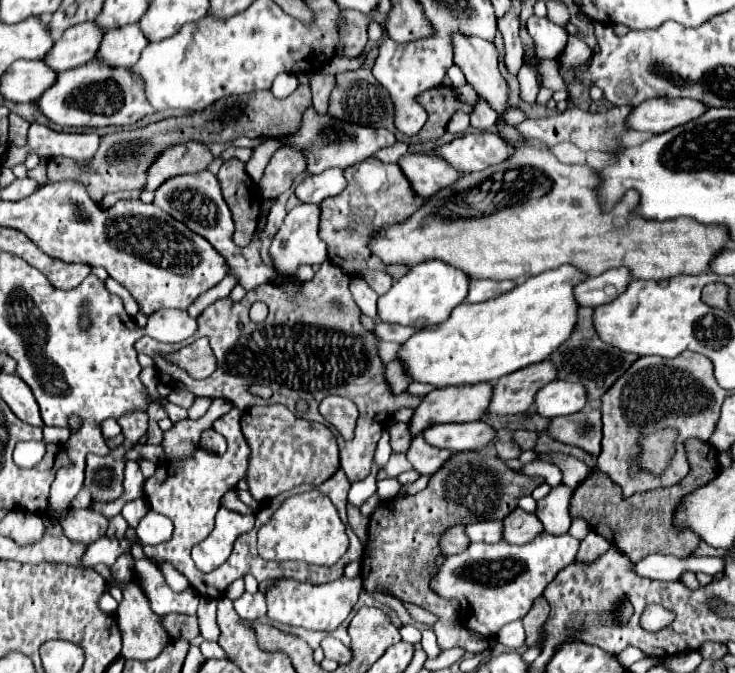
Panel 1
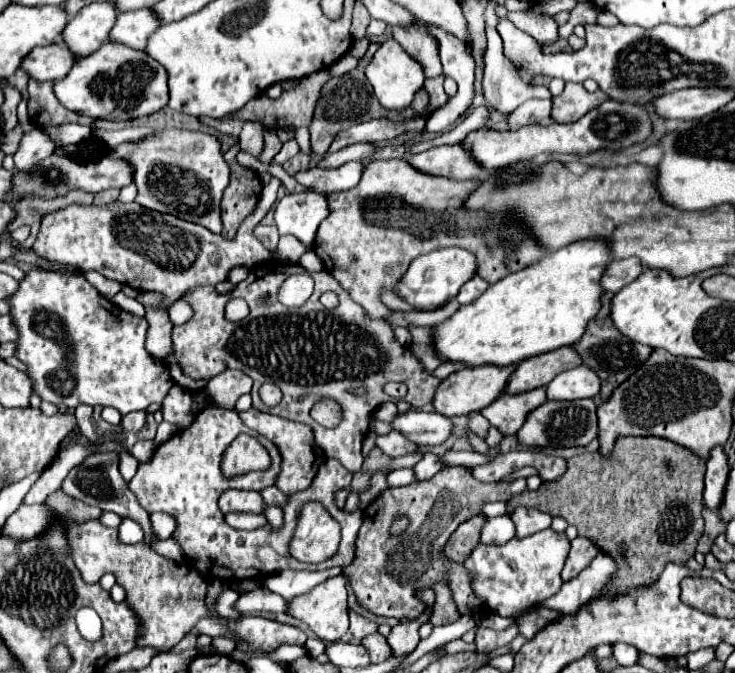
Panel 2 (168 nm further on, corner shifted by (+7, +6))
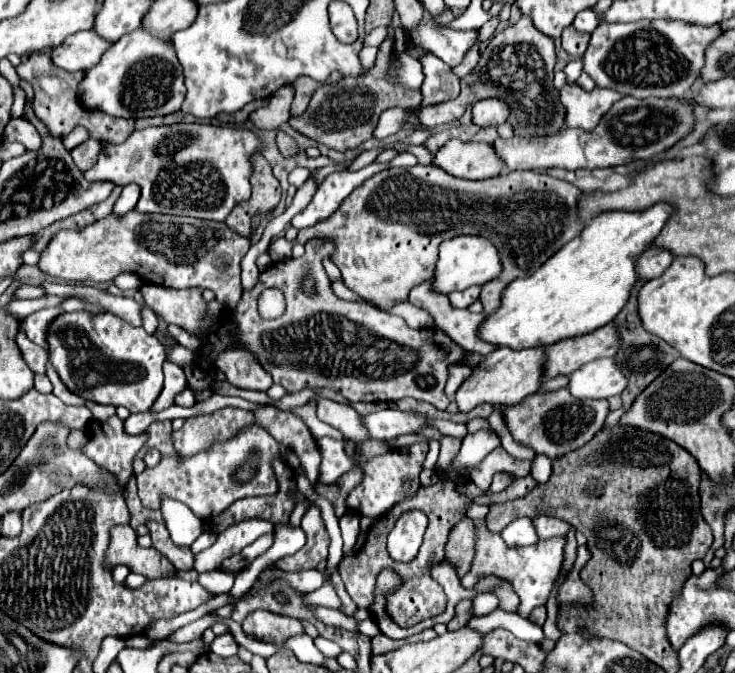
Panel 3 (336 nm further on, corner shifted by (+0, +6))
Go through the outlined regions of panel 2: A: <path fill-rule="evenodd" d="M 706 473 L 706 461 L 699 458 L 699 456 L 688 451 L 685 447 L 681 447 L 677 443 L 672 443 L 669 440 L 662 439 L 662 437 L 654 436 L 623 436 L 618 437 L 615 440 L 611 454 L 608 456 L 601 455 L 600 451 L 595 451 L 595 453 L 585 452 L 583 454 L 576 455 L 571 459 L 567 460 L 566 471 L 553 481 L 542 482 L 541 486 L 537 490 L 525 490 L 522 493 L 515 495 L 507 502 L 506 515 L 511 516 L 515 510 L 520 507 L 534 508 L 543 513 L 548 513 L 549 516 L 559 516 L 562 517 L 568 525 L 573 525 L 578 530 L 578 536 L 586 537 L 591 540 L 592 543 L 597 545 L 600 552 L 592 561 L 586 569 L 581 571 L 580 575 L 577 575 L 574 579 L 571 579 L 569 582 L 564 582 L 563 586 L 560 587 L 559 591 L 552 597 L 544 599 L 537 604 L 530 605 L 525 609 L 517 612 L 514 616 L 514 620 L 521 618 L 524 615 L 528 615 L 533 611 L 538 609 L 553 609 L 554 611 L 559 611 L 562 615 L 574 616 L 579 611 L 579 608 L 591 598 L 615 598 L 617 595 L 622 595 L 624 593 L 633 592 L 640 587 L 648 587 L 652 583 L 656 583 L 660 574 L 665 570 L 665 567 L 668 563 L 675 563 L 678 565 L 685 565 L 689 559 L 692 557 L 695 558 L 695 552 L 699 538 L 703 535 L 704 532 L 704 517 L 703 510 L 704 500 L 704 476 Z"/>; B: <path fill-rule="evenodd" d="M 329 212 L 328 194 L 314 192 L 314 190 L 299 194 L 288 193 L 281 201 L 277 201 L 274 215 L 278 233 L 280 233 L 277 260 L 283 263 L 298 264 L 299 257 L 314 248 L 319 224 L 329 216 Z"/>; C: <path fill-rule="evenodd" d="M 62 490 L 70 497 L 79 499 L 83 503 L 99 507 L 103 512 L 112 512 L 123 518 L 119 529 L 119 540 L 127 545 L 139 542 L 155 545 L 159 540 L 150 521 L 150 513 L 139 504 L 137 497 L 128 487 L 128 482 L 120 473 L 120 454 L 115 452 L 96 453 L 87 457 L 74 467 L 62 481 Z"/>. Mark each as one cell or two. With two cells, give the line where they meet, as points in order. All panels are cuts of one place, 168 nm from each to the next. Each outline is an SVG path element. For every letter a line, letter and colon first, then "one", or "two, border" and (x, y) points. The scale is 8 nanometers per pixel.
A: two, border (600, 552), (608, 554), (614, 560), (616, 569), (600, 588), (597, 596)
B: two, border (280, 236), (290, 233), (310, 249)
C: two, border (123, 518), (132, 518), (138, 524), (142, 530), (144, 541)

